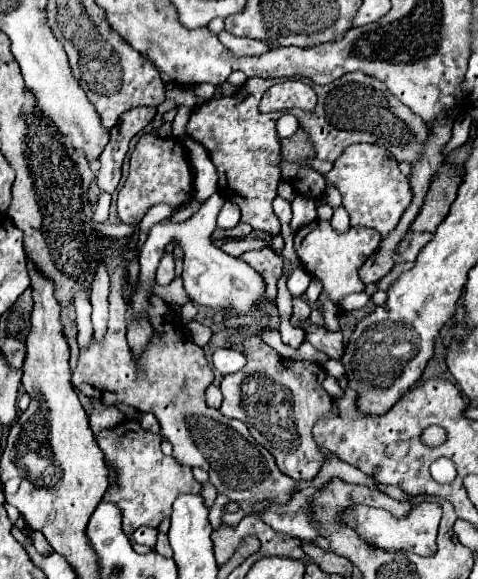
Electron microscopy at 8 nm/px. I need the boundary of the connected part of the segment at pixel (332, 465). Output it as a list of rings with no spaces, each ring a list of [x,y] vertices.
[[[319,446],[320,451],[325,456],[324,466],[322,466],[322,470],[316,474],[316,477],[311,481],[297,481],[298,490],[303,490],[308,487],[316,487],[320,488],[322,484],[326,484],[326,476],[330,476],[330,478],[342,478],[342,480],[346,480],[346,482],[354,482],[354,484],[366,484],[366,486],[372,486],[372,488],[376,488],[376,482],[370,478],[370,476],[366,476],[364,472],[360,472],[358,468],[354,468],[354,466],[350,466],[350,464],[346,464],[346,462],[342,462],[338,456],[332,454],[329,450],[325,449],[322,446]]]

